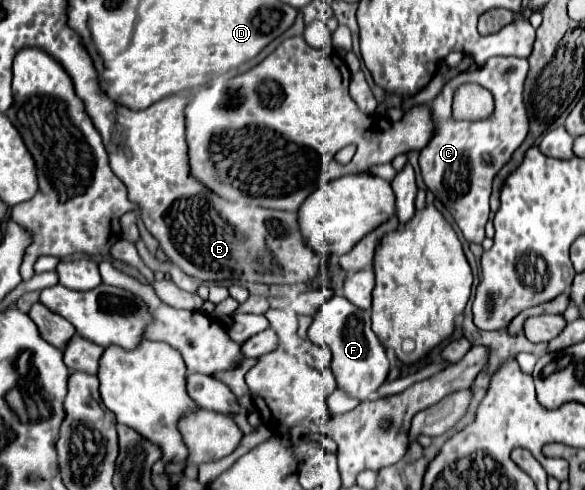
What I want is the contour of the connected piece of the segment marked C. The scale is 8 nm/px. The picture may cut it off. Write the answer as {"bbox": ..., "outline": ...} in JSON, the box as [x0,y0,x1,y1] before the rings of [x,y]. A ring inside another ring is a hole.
{"bbox":[419,57,529,243],"outline":[[[493,57],[475,71],[467,71],[453,77],[431,103],[431,119],[435,125],[435,133],[419,153],[421,177],[425,185],[435,193],[435,197],[451,211],[455,223],[459,225],[463,237],[469,243],[481,243],[485,239],[485,223],[489,219],[489,195],[493,177],[511,159],[513,151],[523,143],[529,131],[529,121],[523,103],[525,75],[527,59]],[[463,83],[477,83],[491,91],[495,103],[491,117],[483,121],[453,119],[451,113],[453,89],[457,89]]]}

